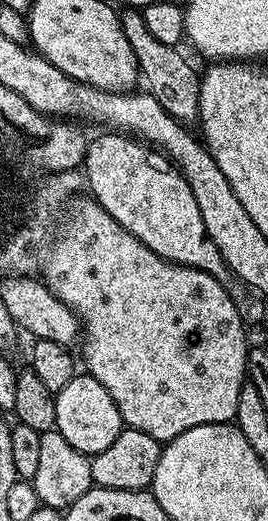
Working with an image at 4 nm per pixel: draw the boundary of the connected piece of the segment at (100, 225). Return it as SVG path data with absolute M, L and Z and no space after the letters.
M86 199L77 209L77 222L73 225L73 230L69 233L69 241L61 241L52 246L48 252L47 263L44 266L43 276L44 284L49 286L49 290L73 312L73 316L79 322L79 329L83 336L80 338L81 353L85 356L85 365L88 376L99 379L103 387L107 387L107 395L115 399L115 407L119 407L119 415L122 422L128 428L138 429L151 439L168 443L183 431L191 427L200 425L223 425L232 422L237 415L239 407L239 391L242 385L247 381L247 362L249 360L250 342L245 342L246 322L243 320L240 309L237 308L237 302L229 298L229 292L223 288L211 275L207 275L201 269L192 269L186 265L176 265L151 251L131 231L127 231L103 207L92 199Z

